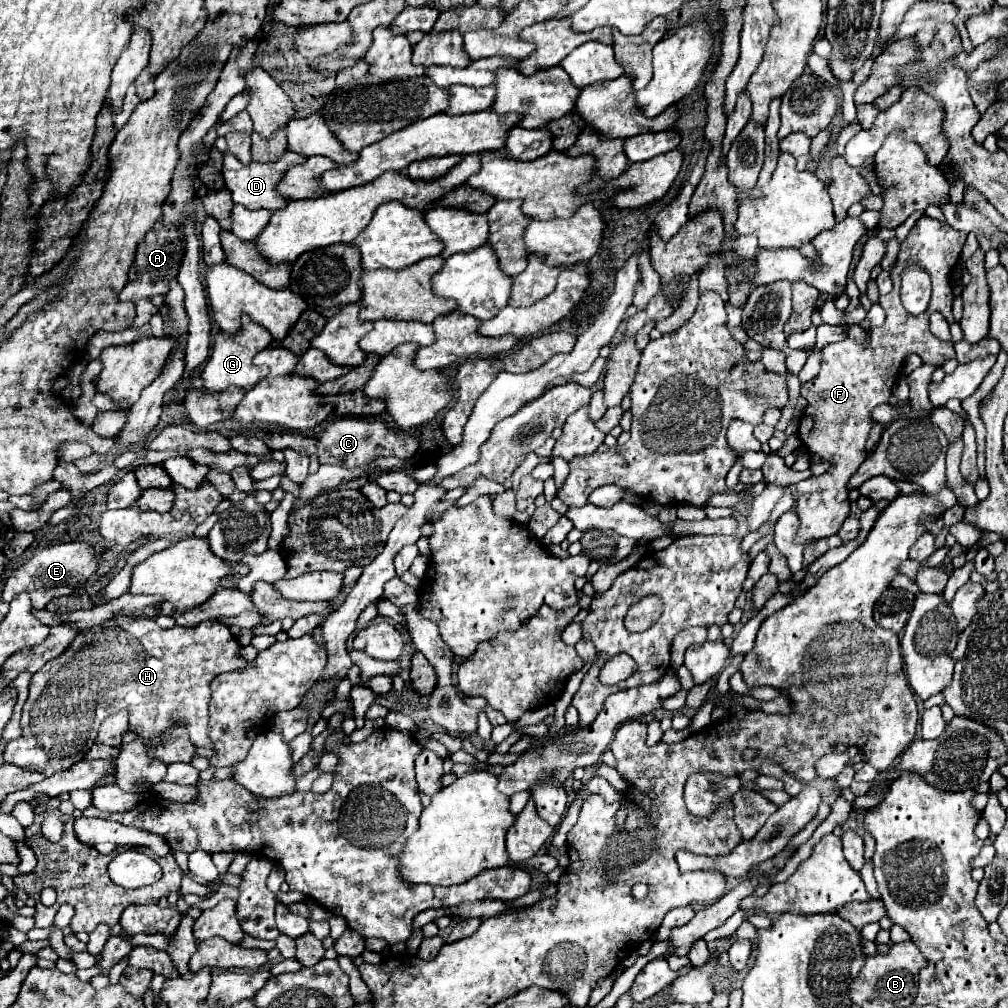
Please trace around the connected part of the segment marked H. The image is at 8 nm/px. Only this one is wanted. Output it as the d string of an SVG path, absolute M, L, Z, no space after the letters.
M115 616L101 624L101 628L77 634L75 642L67 652L63 652L63 656L49 660L37 674L33 674L29 698L23 706L21 716L23 736L7 742L3 758L5 762L19 768L53 776L55 772L67 770L73 764L81 762L89 752L89 746L95 742L101 722L119 710L129 712L129 730L139 734L141 738L153 738L165 732L173 722L183 722L195 746L211 748L211 740L207 736L207 704L211 696L209 684L221 672L233 672L245 666L245 662L237 658L237 650L237 638L233 638L229 628L219 620L199 624L199 628L195 630L187 630L185 626L177 624L171 630L161 630L157 622L149 618L133 620L127 616Z

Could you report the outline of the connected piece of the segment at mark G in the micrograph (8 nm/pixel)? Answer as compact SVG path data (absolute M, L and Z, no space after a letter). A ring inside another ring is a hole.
M243 316L243 330L239 334L225 336L223 332L219 332L215 336L215 346L213 346L211 360L207 360L207 364L201 372L201 378L205 382L207 392L225 392L229 386L239 386L239 388L251 390L257 384L257 380L267 378L269 368L267 366L255 366L253 358L255 358L257 352L265 350L271 342L273 342L271 334L261 324L249 320L247 316Z

